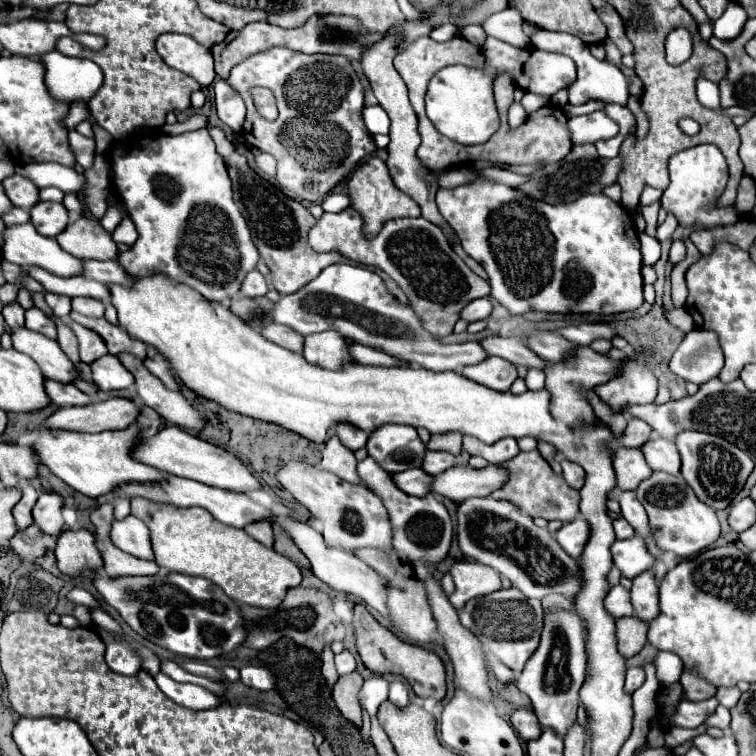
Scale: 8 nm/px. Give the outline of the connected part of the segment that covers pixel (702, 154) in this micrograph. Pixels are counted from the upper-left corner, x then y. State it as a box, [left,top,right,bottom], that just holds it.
[661,144,741,228]

